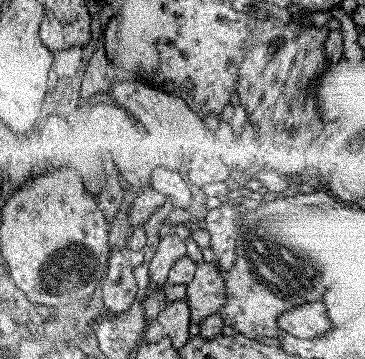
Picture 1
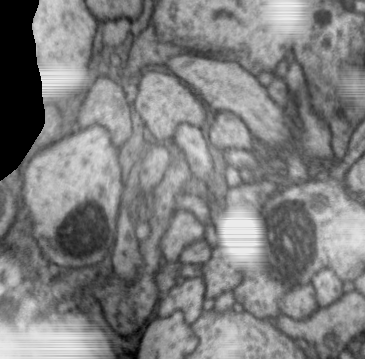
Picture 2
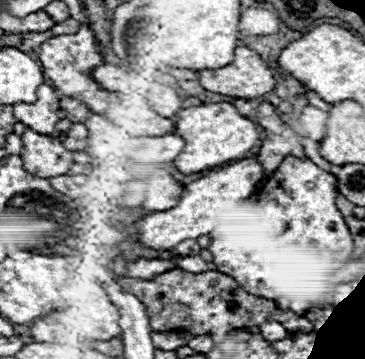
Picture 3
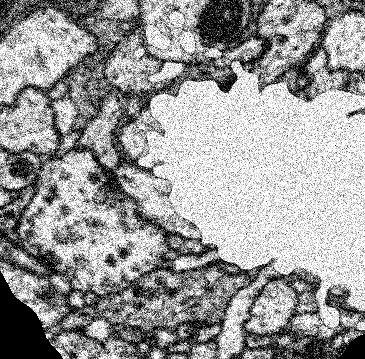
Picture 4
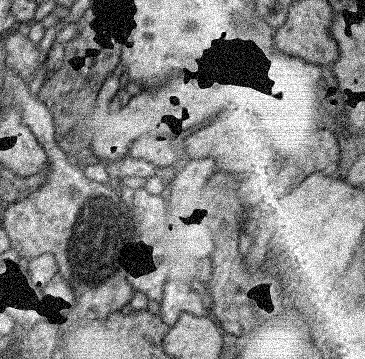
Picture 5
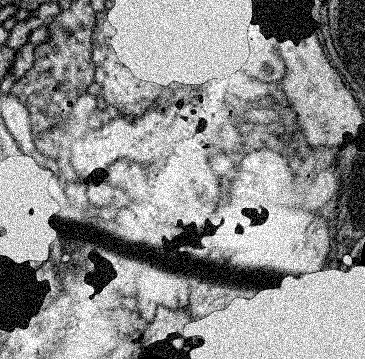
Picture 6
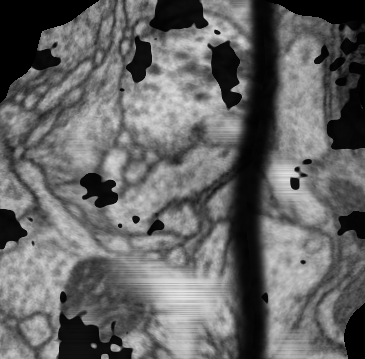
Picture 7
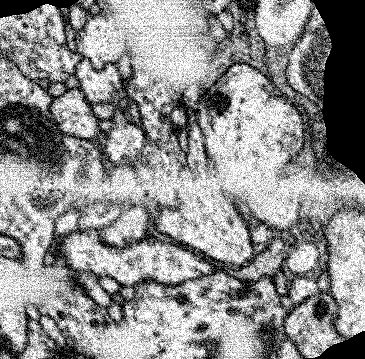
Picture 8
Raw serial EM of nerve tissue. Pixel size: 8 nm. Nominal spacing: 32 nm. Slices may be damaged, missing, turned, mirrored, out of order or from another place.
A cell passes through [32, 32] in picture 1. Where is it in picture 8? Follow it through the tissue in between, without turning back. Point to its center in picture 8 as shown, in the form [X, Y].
[358, 280]

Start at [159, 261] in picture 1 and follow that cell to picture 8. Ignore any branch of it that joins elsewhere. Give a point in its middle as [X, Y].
[124, 141]

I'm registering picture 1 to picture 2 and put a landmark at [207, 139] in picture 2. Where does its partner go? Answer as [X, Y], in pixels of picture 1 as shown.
[188, 181]

